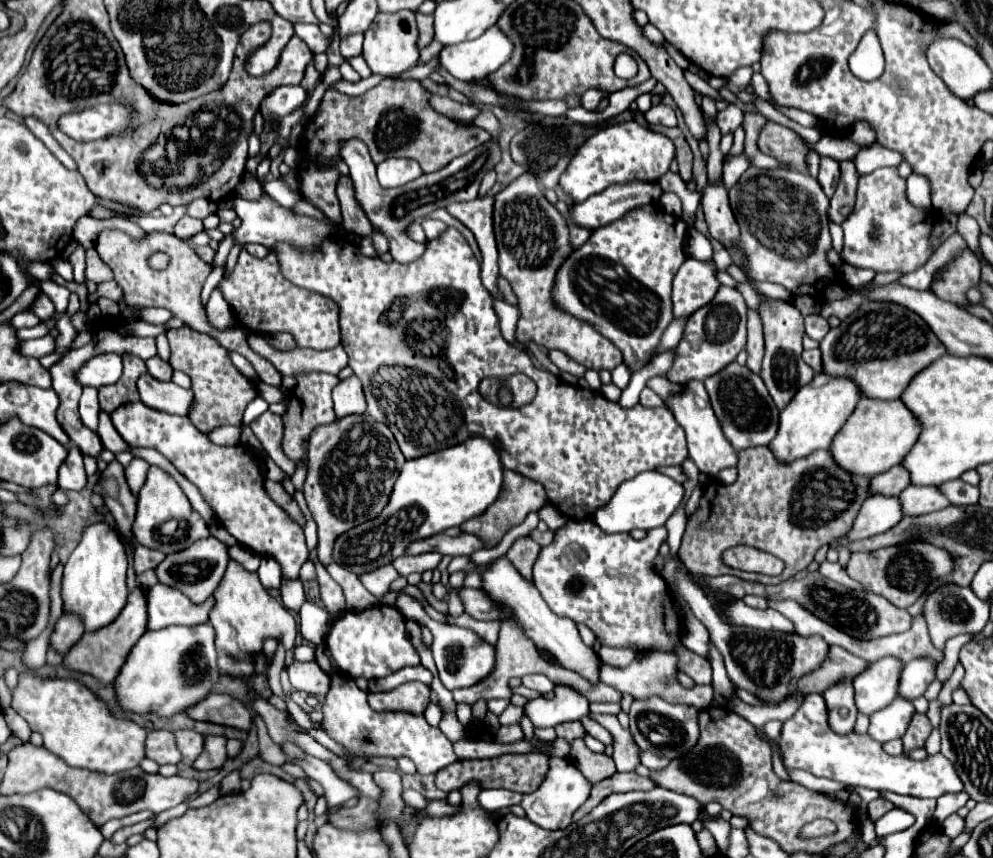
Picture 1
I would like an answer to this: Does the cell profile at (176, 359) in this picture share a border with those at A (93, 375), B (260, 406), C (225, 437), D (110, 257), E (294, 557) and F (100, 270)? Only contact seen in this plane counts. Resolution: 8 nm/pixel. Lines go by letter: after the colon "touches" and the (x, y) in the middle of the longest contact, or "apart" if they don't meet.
A: apart
B: touches (246, 407)
C: touches (224, 424)
D: touches (197, 330)
E: touches (195, 426)
F: apart

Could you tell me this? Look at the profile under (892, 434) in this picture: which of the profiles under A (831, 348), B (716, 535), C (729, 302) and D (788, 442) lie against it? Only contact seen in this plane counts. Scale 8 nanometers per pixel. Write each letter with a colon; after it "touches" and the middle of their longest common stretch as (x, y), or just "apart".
A: touches (881, 399)
B: touches (843, 467)
C: apart
D: touches (845, 423)

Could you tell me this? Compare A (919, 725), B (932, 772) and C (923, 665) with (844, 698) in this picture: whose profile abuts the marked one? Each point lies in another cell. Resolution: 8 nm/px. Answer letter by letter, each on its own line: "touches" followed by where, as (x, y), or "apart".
A: apart
B: touches (828, 719)
C: apart

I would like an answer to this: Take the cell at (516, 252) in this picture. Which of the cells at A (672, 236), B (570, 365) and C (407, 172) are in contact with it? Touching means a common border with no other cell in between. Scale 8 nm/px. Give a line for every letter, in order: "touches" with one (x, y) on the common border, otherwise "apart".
A: touches (579, 318)
B: touches (568, 356)
C: apart

